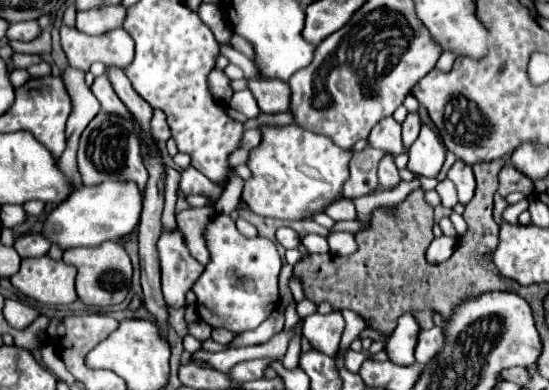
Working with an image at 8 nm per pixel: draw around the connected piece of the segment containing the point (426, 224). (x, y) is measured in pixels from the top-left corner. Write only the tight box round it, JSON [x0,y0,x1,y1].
[294,159,510,337]

